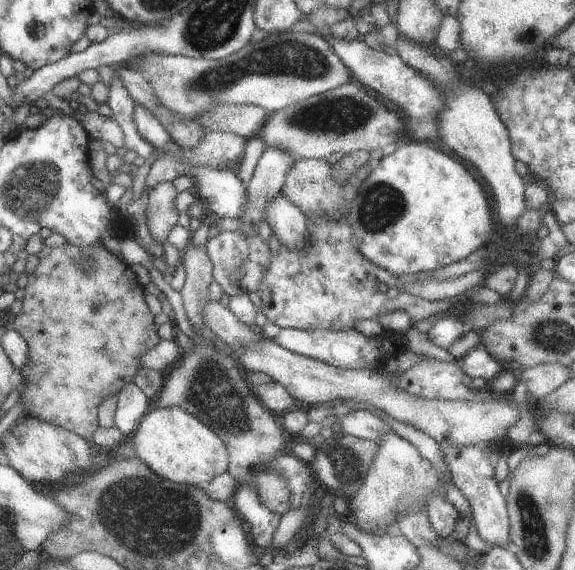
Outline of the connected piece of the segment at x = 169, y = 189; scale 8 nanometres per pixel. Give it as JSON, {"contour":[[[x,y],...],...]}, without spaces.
{"contour":[[[170,181],[156,184],[149,192],[148,206],[146,206],[148,233],[157,244],[162,246],[168,233],[178,223],[179,214],[174,206],[177,191]]]}

